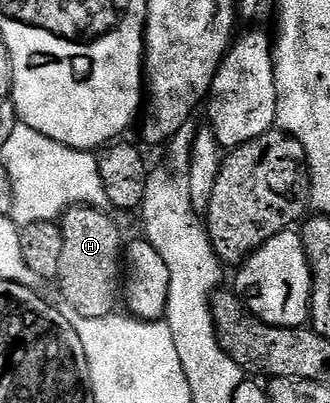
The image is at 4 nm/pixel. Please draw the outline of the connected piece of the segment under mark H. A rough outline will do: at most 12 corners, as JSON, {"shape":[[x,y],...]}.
{"shape":[[106,210],[60,219],[56,285],[85,318],[115,313],[124,241]]}

